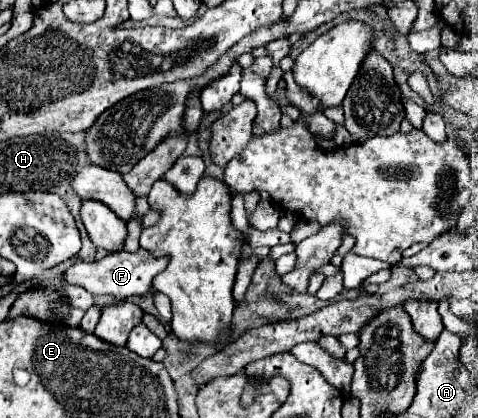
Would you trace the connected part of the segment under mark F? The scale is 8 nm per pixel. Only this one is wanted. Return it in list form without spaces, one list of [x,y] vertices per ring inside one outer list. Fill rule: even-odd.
[[[138,249],[134,253],[128,251],[118,251],[118,253],[110,253],[100,261],[92,261],[92,263],[74,263],[68,271],[66,271],[66,279],[68,283],[74,285],[82,285],[86,291],[90,291],[92,295],[110,295],[118,301],[124,301],[128,297],[134,295],[146,295],[152,293],[152,281],[154,277],[166,269],[168,265],[168,257],[154,257],[152,253],[146,253],[146,249]]]

